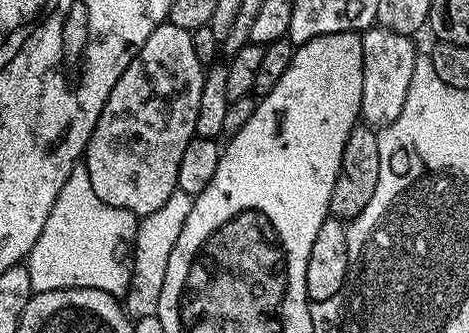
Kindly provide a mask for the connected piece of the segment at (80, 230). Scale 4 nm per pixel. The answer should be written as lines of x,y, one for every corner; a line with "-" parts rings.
86,163
73,166
45,226
41,226
41,238
27,255
25,267
29,270
32,293
61,290
62,288
92,288
105,290
116,298
126,297
131,285
130,259
135,251
135,235
140,217
129,210
109,206
97,198
93,182
89,182

